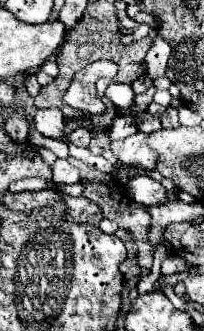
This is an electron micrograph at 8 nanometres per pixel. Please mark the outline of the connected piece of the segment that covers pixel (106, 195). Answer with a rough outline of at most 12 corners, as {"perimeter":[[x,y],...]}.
{"perimeter":[[68,159],[84,197],[132,233],[138,265],[152,267],[150,213],[112,175]]}

